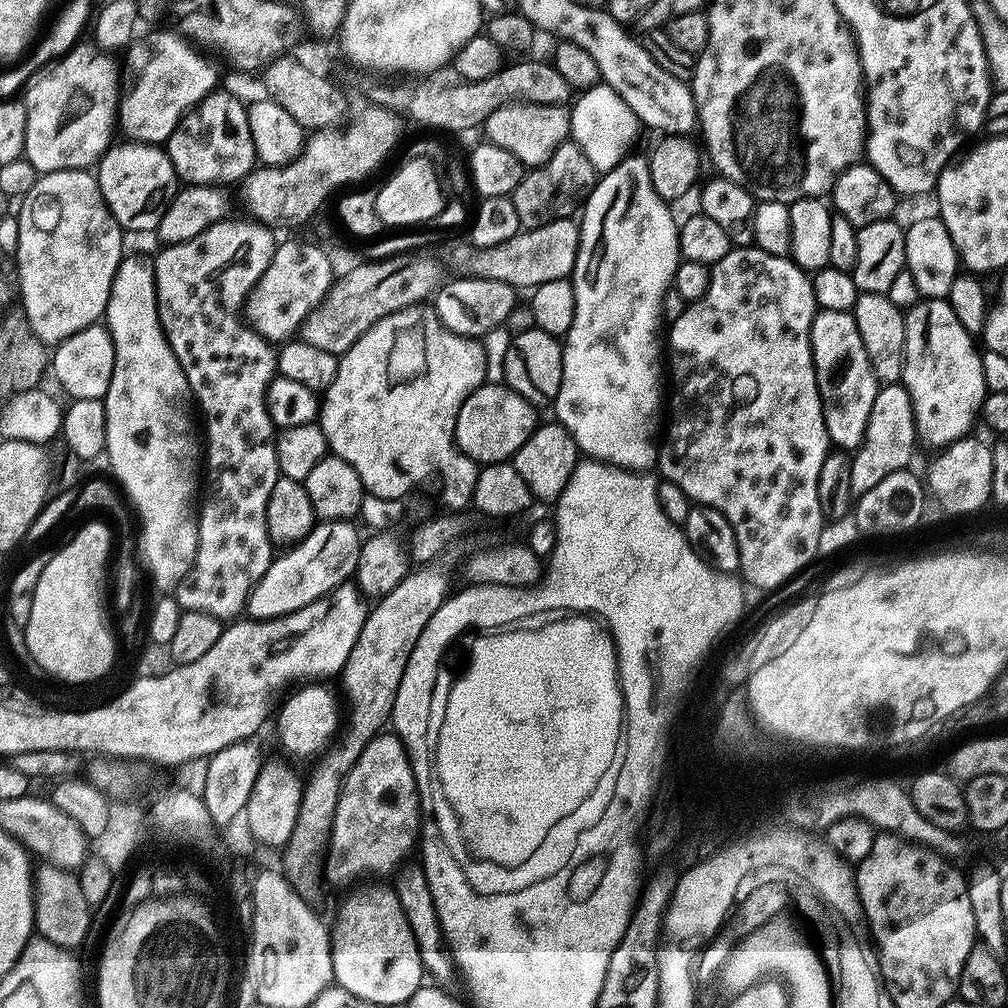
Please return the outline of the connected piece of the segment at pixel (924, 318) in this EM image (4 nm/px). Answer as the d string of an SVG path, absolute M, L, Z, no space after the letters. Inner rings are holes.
M921 299L919 304L907 309L904 325L906 326L906 342L904 343L904 374L902 387L908 392L912 401L912 419L916 421L916 434L936 450L944 450L963 440L969 435L972 423L981 415L986 389L982 378L981 353L972 345L973 333L968 332L958 322L954 310L947 299Z

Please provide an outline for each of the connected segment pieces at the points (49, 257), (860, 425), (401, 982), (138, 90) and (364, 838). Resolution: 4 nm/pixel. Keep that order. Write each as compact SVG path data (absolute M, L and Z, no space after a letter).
M88 170L45 172L37 179L34 187L22 197L19 204L18 242L17 250L14 255L14 261L16 261L17 266L20 267L20 280L18 276L18 296L24 299L22 311L28 318L28 325L32 328L32 333L34 333L39 340L44 341L45 345L55 346L59 344L61 340L70 338L74 333L80 332L83 328L89 328L105 315L108 307L108 295L110 294L112 279L116 277L116 271L119 270L121 259L125 255L124 239L126 239L126 236L119 222L113 218L112 211L104 204L104 199L100 193L99 179Z
M820 310L813 318L810 329L812 341L812 365L816 367L816 385L820 391L820 403L824 406L824 425L828 431L829 441L840 448L855 450L864 437L866 422L872 418L872 407L876 401L878 381L868 362L866 348L858 334L856 318L852 312L838 310Z
M368 884L357 892L352 892L344 900L340 913L336 916L336 925L331 925L332 974L335 983L345 988L350 994L378 1006L396 1004L403 1006L406 1001L422 987L423 976L426 976L424 962L420 958L420 948L414 934L402 914L402 906L396 897L395 887L384 884Z
M176 36L153 38L152 57L145 62L144 73L137 78L132 93L129 96L127 93L118 106L118 120L129 141L163 145L186 113L217 87L215 70L191 43Z
M381 731L362 750L358 762L344 779L338 798L338 810L334 814L330 837L330 860L336 863L340 872L360 876L363 872L388 872L401 863L406 852L414 848L422 832L422 813L420 811L420 791L416 789L416 775L412 772L412 762L400 737L391 731Z

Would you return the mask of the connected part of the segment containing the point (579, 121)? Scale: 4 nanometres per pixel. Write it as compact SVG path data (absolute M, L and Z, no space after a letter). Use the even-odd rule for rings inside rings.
M603 82L587 89L581 96L584 97L570 108L570 136L584 151L586 158L590 158L597 173L603 174L622 163L633 151L632 143L642 132L642 125L634 110L630 110L630 106L626 106L626 102L622 102L622 98Z

